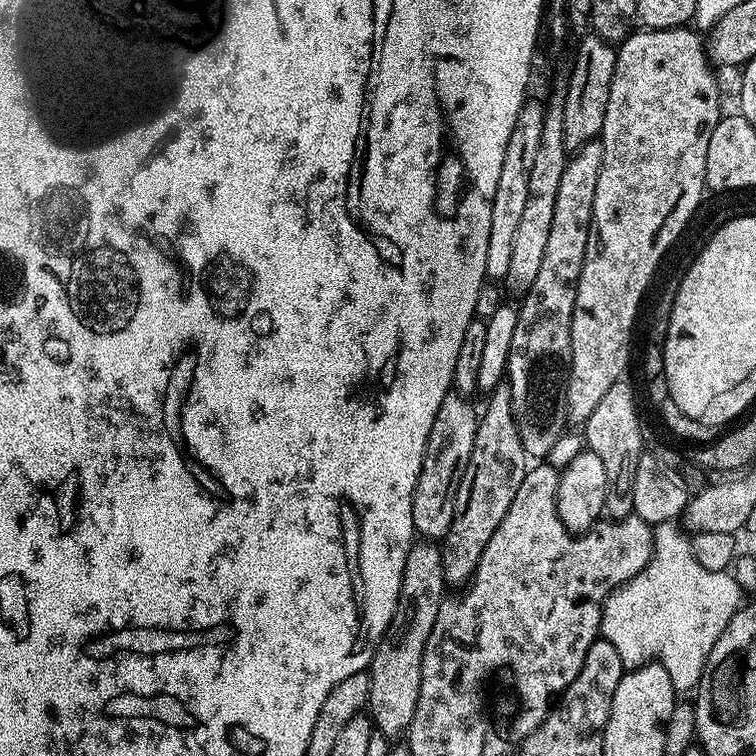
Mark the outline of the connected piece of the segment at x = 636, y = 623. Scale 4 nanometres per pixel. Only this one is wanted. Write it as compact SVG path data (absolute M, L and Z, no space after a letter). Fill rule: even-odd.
M672 522L655 525L652 557L640 572L634 574L632 578L619 585L615 590L609 592L608 599L605 600L604 607L600 613L600 636L608 640L610 646L614 646L614 650L618 650L618 658L622 658L625 669L631 670L633 668L641 668L644 664L658 663L666 670L666 674L670 674L670 682L675 686L677 693L684 694L684 692L688 691L688 693L691 693L699 685L700 675L704 673L704 663L708 661L708 651L716 645L716 637L720 636L726 627L728 613L726 614L724 610L724 603L734 596L734 588L732 586L732 584L734 585L734 580L728 572L711 572L702 566L698 566L698 562L692 553L689 539L686 536L685 538L680 536L675 528L676 526Z

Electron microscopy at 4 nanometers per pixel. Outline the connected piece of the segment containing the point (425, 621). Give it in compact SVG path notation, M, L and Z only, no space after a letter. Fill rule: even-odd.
M432 542L413 543L406 554L400 593L396 599L392 621L383 636L376 641L372 649L372 661L366 669L368 673L366 708L375 731L385 738L398 735L401 737L407 733L408 727L412 724L414 710L418 706L418 690L422 678L422 654L434 630L440 605L445 603L444 591L446 585L441 549Z

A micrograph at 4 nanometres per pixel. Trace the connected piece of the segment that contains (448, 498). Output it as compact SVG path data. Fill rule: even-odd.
M450 390L434 414L434 426L430 426L430 438L426 442L424 461L418 474L416 489L412 495L412 526L421 537L432 542L443 541L456 515L456 505L462 489L460 483L466 474L471 451L474 450L478 412L472 409L473 401L455 390Z

